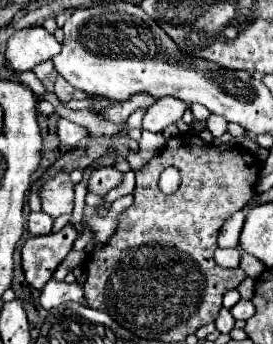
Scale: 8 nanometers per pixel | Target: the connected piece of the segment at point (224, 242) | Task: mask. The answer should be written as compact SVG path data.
M239 210L233 216L229 216L225 220L225 224L219 230L219 246L221 248L235 248L239 244L239 234L243 228L243 220L245 220L245 212Z

